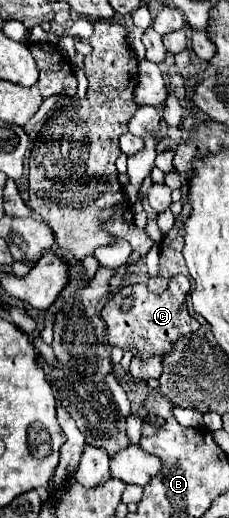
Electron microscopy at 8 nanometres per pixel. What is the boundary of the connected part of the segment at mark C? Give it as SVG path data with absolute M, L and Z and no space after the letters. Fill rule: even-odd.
M184 274L170 278L168 290L160 296L152 294L144 284L120 288L114 294L114 298L110 298L104 304L104 308L100 312L100 316L104 318L104 322L108 326L108 342L122 346L122 348L130 348L134 354L142 354L142 358L148 358L158 352L168 352L172 342L176 342L184 334L196 332L200 328L198 320L188 314L188 304L186 304L188 292L190 292L190 282ZM124 298L134 300L130 310L122 310Z

